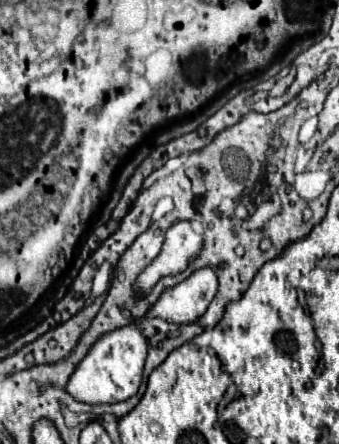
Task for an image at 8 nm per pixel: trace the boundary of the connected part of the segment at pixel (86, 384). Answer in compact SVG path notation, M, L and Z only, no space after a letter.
M138 320L126 326L120 326L112 332L106 332L92 344L88 354L78 362L76 370L72 372L66 384L66 390L78 402L86 402L92 406L128 400L140 388L146 350L148 350L148 344L144 344L144 336L142 336L142 328L138 326Z

